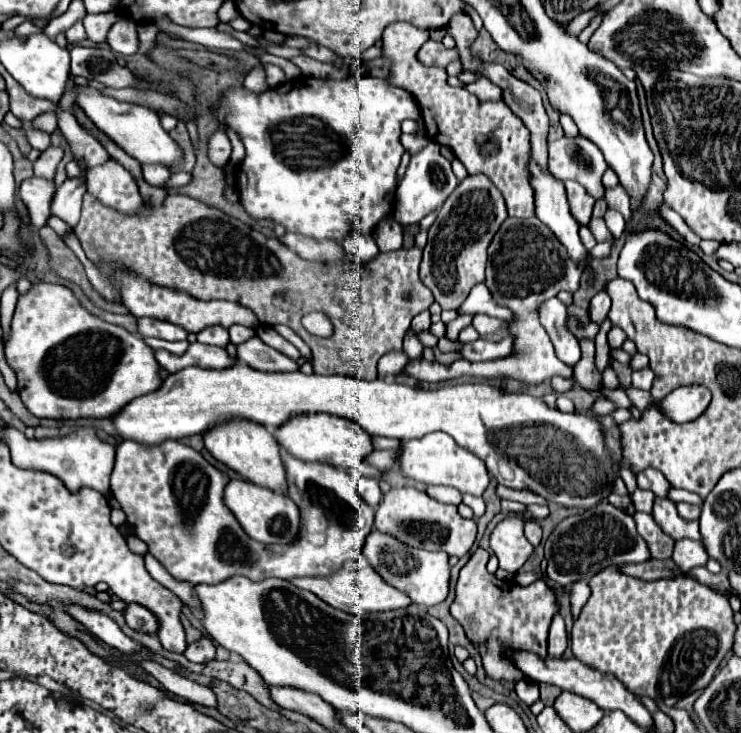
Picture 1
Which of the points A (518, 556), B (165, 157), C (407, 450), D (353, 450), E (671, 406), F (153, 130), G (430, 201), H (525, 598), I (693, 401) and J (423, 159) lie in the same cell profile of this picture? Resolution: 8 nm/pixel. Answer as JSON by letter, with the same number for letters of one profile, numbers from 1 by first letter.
{"A":1,"B":2,"C":3,"D":4,"E":5,"F":2,"G":6,"H":7,"I":5,"J":6}

